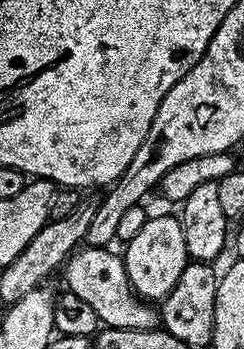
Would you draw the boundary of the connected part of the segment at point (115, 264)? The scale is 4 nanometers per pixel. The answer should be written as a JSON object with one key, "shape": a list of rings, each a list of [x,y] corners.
{"shape":[[[85,245],[77,249],[64,263],[62,275],[67,293],[86,300],[94,308],[98,320],[107,329],[126,328],[127,330],[154,330],[161,325],[157,307],[142,300],[132,291],[130,280],[126,276],[124,259],[119,253],[111,254],[111,249]]]}

